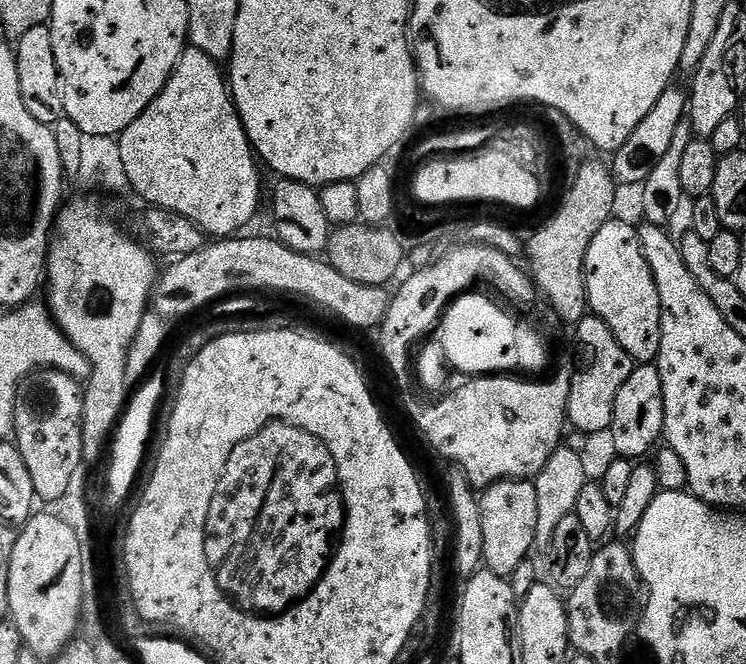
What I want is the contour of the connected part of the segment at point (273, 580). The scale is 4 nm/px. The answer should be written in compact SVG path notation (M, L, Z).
M303 434L268 435L244 436L244 440L232 444L232 452L228 452L224 464L220 464L224 476L216 476L216 488L212 488L212 496L208 496L208 512L204 512L204 528L200 528L204 564L208 564L208 576L212 576L216 592L224 596L224 604L228 604L232 612L240 612L240 616L248 616L248 620L284 620L288 612L296 612L300 604L308 604L308 600L316 596L316 588L328 580L328 572L332 572L332 564L336 564L336 556L340 556L340 548L344 548L344 540L348 540L348 520L352 520L352 512L348 512L348 488L344 488L344 476L340 476L340 460L336 460L336 452L328 448L328 440Z

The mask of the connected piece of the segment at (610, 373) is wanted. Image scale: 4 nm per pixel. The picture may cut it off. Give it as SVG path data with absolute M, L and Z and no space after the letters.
M591 314L583 316L576 325L576 344L580 347L580 369L571 373L568 386L567 423L577 432L589 434L611 429L614 418L614 402L618 398L618 390L626 386L626 378L630 378L634 362L626 350L622 350L622 342L614 338L614 330L602 322L602 318Z

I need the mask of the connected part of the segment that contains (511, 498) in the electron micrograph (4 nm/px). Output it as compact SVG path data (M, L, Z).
M499 480L483 489L480 496L482 514L483 567L505 578L511 577L523 560L537 547L535 531L538 523L538 494L535 483L527 480Z

